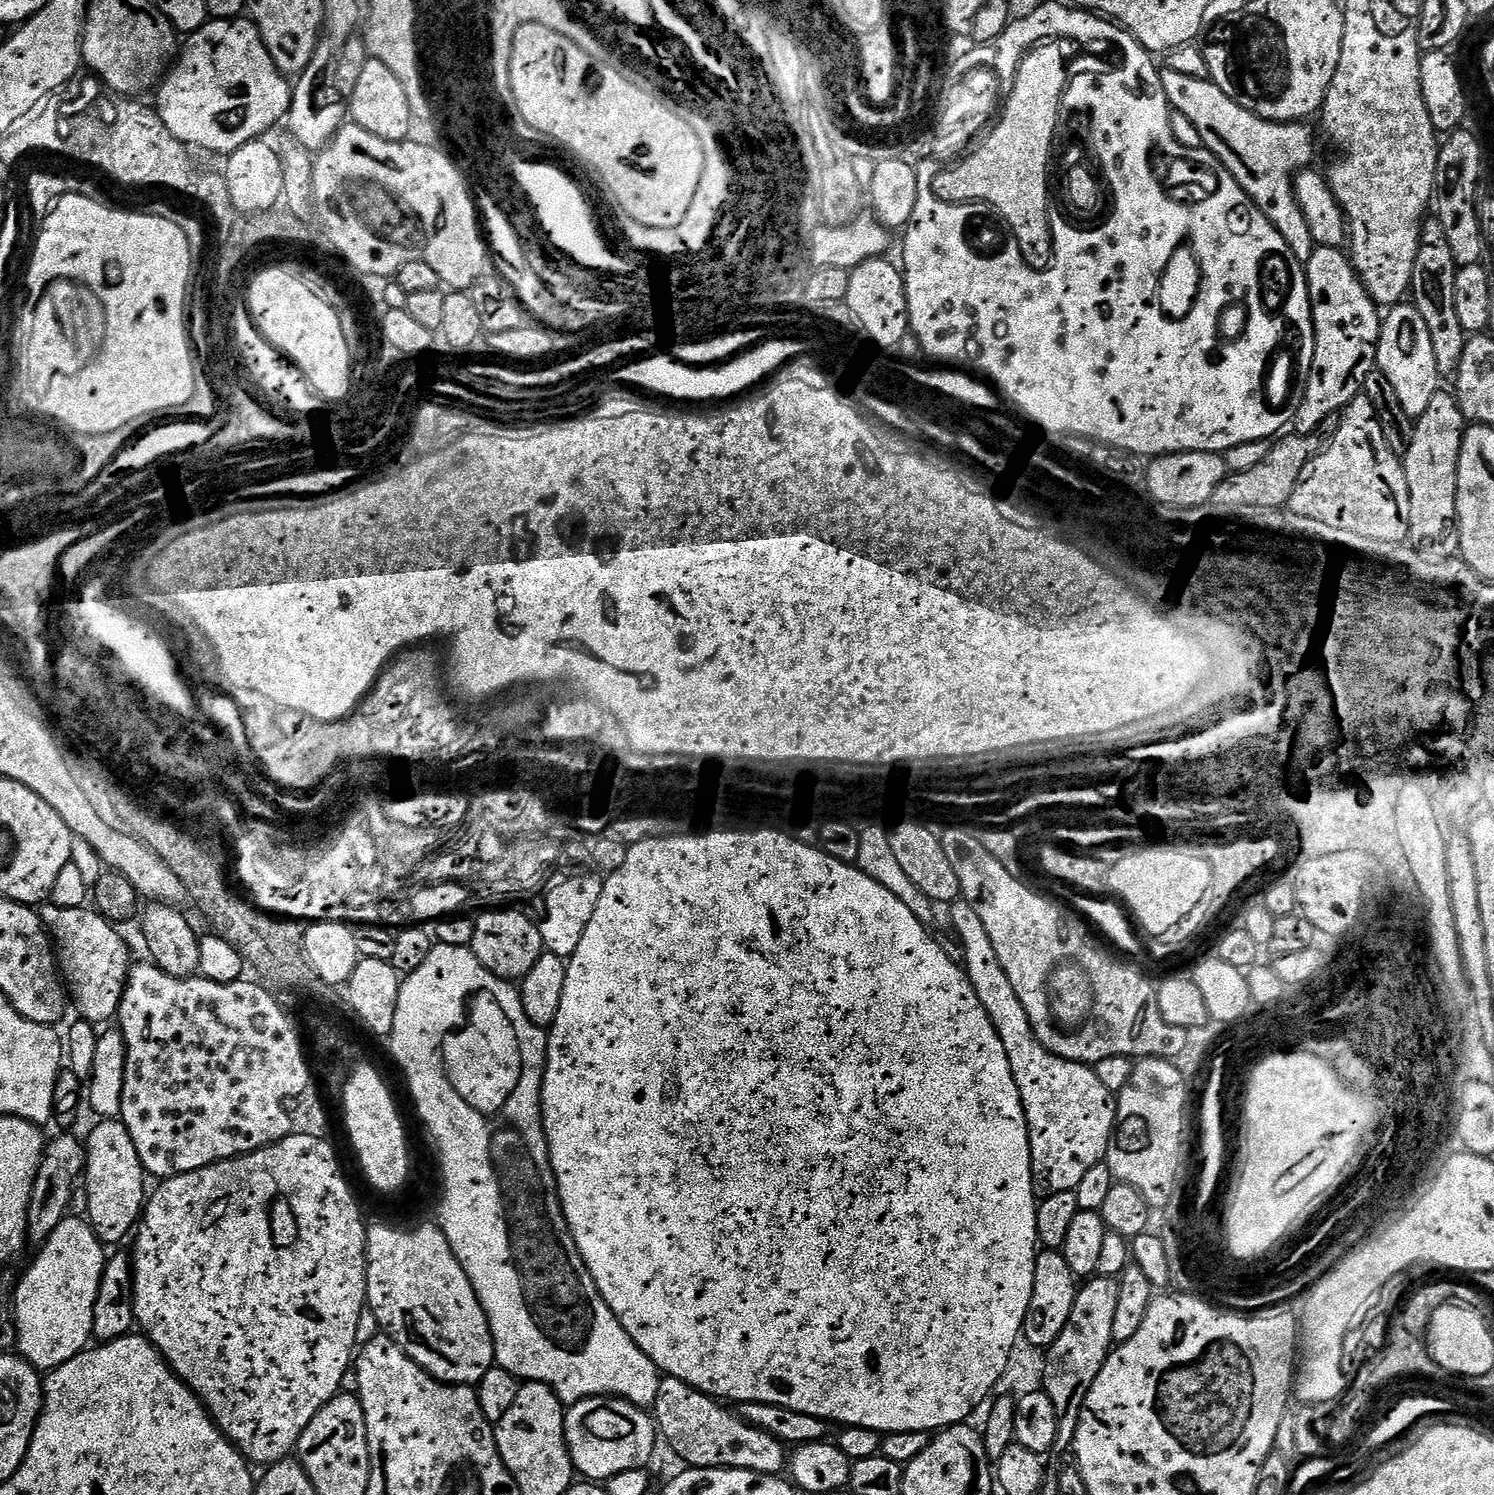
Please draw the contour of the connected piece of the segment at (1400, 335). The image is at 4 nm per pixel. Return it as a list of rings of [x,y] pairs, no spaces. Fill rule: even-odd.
[[[1411,302],[1393,304],[1387,309],[1380,326],[1380,341],[1376,347],[1376,368],[1390,381],[1398,393],[1402,410],[1410,417],[1426,414],[1430,398],[1441,391],[1442,377],[1434,362],[1434,346],[1430,342],[1430,329]]]

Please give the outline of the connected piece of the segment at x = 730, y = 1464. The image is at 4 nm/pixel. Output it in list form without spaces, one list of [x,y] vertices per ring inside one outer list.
[[[664,1376],[658,1386],[654,1405],[654,1419],[659,1435],[668,1439],[668,1444],[681,1456],[685,1465],[693,1468],[745,1468],[765,1472],[771,1476],[783,1473],[786,1468],[786,1448],[770,1434],[755,1428],[735,1411],[727,1412],[723,1403],[717,1402],[706,1393],[692,1388],[673,1376]]]

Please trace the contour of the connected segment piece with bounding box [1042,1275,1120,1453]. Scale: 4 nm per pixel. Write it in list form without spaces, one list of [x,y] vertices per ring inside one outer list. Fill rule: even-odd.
[[[1101,1275],[1081,1283],[1074,1298],[1074,1310],[1070,1310],[1070,1318],[1062,1334],[1058,1334],[1058,1338],[1046,1349],[1042,1391],[1050,1398],[1050,1402],[1054,1402],[1054,1410],[1058,1410],[1060,1415],[1055,1447],[1057,1453],[1067,1453],[1074,1442],[1083,1400],[1114,1347],[1112,1331],[1119,1285],[1119,1279]]]

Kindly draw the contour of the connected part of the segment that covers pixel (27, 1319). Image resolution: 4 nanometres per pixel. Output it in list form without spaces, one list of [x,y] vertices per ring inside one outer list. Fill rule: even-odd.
[[[65,1218],[37,1251],[40,1253],[29,1266],[28,1273],[21,1275],[18,1280],[14,1297],[14,1324],[17,1329],[20,1327],[18,1352],[37,1370],[51,1370],[70,1362],[70,1358],[85,1351],[93,1339],[94,1302],[104,1277],[106,1252],[100,1240],[92,1233],[91,1224],[80,1220]]]

